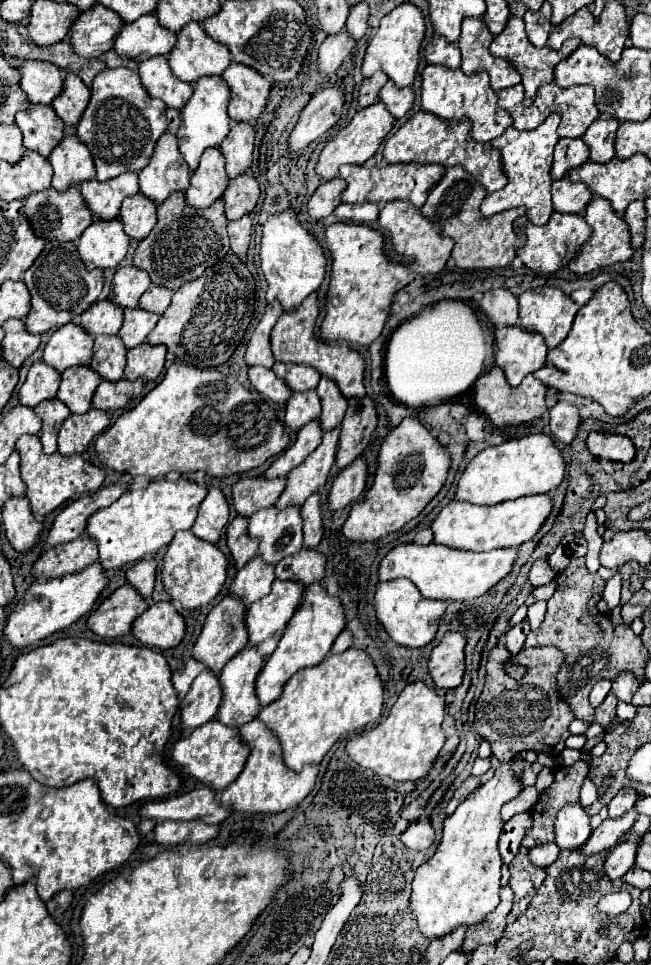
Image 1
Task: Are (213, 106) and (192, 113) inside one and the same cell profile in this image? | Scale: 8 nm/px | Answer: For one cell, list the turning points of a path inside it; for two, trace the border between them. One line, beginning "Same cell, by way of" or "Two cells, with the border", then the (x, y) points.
Same cell, by way of (203, 113)

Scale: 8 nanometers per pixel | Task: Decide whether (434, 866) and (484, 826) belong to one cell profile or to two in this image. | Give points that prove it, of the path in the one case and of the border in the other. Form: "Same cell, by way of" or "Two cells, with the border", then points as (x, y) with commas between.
Same cell, by way of (466, 858)

